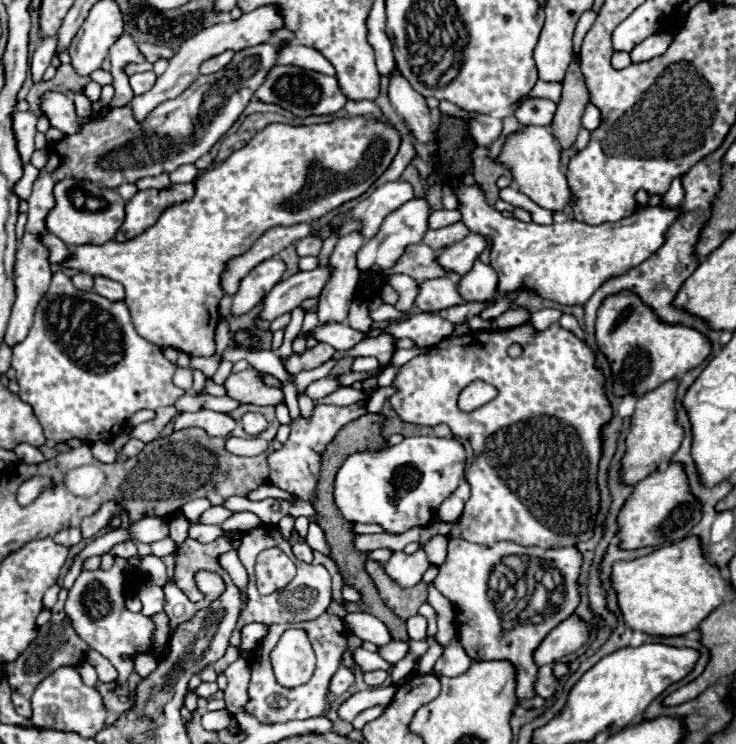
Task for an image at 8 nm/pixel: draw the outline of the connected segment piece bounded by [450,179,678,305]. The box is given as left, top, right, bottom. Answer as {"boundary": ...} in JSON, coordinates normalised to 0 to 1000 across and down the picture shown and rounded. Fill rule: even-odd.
{"boundary":[[[614,241],[611,254],[628,273],[630,302],[649,316],[666,319],[666,359],[677,367],[677,399],[696,391],[726,391],[736,402],[761,410],[793,410],[804,394],[826,375],[853,367],[859,359],[878,351],[902,327],[902,310],[913,302],[921,284],[902,278],[875,278],[837,300],[796,302],[783,294],[769,300],[728,302],[709,300],[698,292],[685,292],[658,270],[649,249],[633,249],[628,241]]]}

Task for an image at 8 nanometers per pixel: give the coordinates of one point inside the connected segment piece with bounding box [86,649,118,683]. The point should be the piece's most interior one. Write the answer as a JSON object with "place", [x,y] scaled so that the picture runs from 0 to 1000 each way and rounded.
{"place":[144,903]}

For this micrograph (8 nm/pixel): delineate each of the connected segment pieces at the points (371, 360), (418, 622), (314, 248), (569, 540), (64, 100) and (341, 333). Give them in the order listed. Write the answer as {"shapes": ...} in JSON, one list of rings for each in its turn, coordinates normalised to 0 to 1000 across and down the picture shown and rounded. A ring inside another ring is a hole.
{"shapes":[[[[486,480],[486,483],[481,483],[478,499],[505,499],[511,493],[514,493],[511,480]]],[[[563,827],[552,835],[552,844],[560,859],[575,859],[579,855],[580,833],[573,827]]],[[[421,316],[421,319],[413,319],[413,321],[408,321],[408,324],[402,327],[402,340],[405,340],[405,345],[416,345],[416,343],[432,345],[435,332],[438,332],[438,321]]],[[[758,434],[747,437],[736,448],[726,448],[720,437],[707,437],[688,445],[636,445],[625,453],[598,458],[579,474],[543,493],[533,512],[538,528],[527,536],[541,560],[552,569],[579,574],[606,569],[617,587],[636,590],[647,609],[647,617],[633,636],[641,665],[628,695],[614,703],[609,722],[628,722],[652,733],[698,727],[739,738],[780,735],[788,727],[799,727],[807,716],[815,673],[810,649],[813,617],[818,606],[815,577],[832,560],[818,515],[821,507],[807,493],[804,469]],[[696,461],[712,464],[712,474],[704,483],[696,483],[688,474]],[[644,509],[671,517],[677,531],[658,547],[630,555],[622,547],[622,531],[633,520],[633,512]]],[[[63,122],[54,130],[54,147],[65,157],[68,168],[82,173],[84,179],[98,181],[98,179],[103,179],[109,173],[109,163],[103,157],[101,138],[98,138],[98,133],[92,128]]],[[[467,431],[467,434],[440,434],[440,437],[432,437],[432,440],[427,440],[424,445],[418,445],[413,453],[416,453],[416,456],[418,456],[418,453],[427,453],[429,458],[448,461],[454,469],[476,469],[476,466],[481,466],[484,461],[489,461],[497,450],[489,448],[489,445],[481,445],[481,442]]]]}

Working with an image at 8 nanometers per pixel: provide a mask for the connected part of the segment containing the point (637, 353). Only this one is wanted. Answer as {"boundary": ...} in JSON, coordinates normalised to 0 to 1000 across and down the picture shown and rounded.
{"boundary":[[[853,391],[826,399],[815,413],[810,429],[810,464],[829,488],[832,528],[837,534],[870,534],[910,509],[924,509],[932,499],[948,493],[967,472],[965,461],[946,442],[894,431],[889,418]]]}

